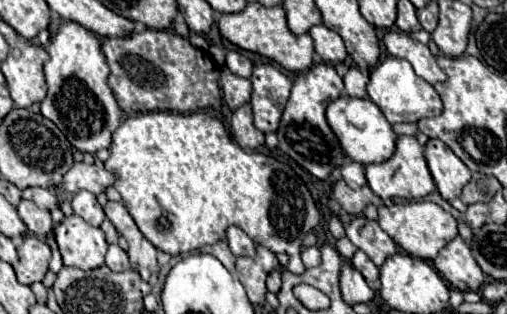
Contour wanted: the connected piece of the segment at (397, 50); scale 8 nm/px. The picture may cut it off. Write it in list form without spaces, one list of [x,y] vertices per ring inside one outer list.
[[[387,30],[383,36],[383,44],[391,56],[405,58],[411,62],[417,76],[427,80],[429,84],[445,80],[445,72],[437,66],[435,56],[429,52],[429,48],[417,40],[413,40],[409,34],[401,34],[397,30]]]

